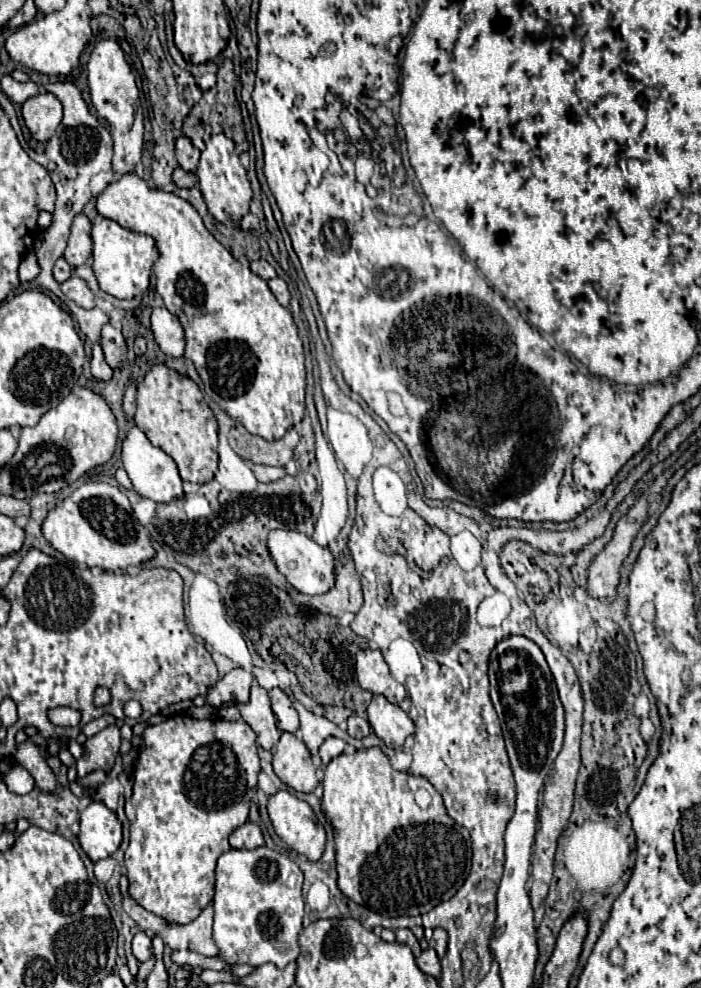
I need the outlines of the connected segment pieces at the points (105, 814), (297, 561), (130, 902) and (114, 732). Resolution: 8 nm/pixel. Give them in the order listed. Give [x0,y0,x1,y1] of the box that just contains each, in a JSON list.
[[79,800,121,862],[267,530,335,594],[123,894,215,956],[75,726,119,778]]

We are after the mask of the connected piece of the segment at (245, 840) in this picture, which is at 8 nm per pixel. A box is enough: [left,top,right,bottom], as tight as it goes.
[231,822,263,848]

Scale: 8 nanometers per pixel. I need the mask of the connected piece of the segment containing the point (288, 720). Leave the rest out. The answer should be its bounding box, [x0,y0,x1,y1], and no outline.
[269,688,299,732]

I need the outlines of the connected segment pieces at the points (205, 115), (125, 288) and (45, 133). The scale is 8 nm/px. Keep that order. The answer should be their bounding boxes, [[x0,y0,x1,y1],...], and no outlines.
[[188,60,249,154],[91,218,157,298],[21,92,63,142]]

